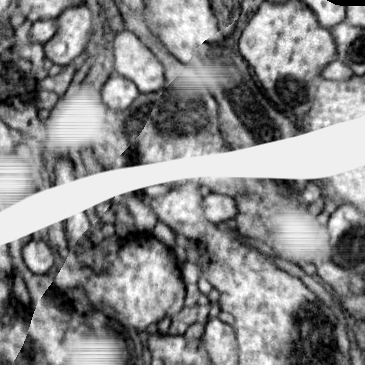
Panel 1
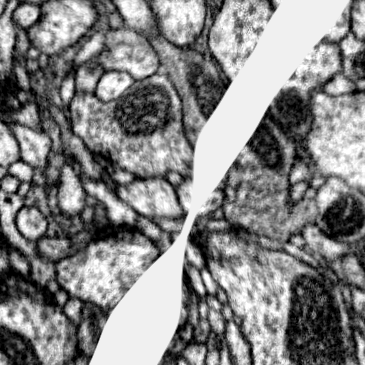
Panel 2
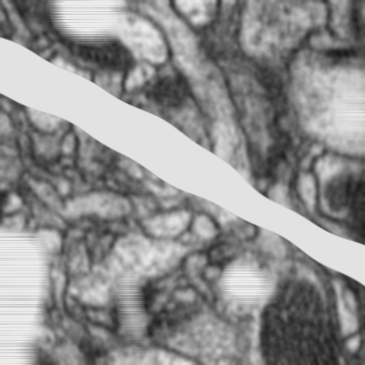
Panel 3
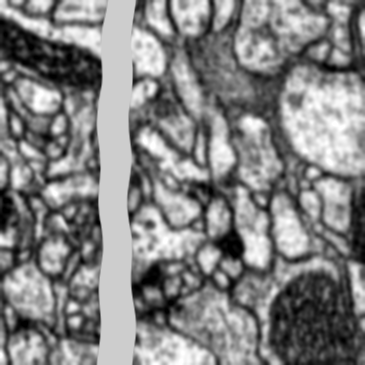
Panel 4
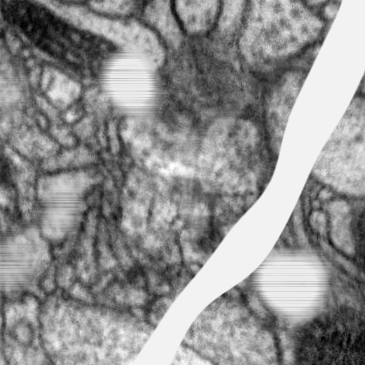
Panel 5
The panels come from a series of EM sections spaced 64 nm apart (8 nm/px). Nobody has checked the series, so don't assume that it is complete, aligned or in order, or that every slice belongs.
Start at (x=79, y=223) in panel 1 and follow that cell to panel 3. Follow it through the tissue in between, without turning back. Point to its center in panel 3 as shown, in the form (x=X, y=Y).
(x=78, y=259)

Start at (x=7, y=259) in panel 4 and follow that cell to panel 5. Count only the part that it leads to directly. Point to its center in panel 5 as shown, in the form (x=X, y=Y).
(x=0, y=219)

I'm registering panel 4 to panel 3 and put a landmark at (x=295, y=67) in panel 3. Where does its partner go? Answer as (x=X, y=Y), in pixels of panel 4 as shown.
(x=293, y=84)

